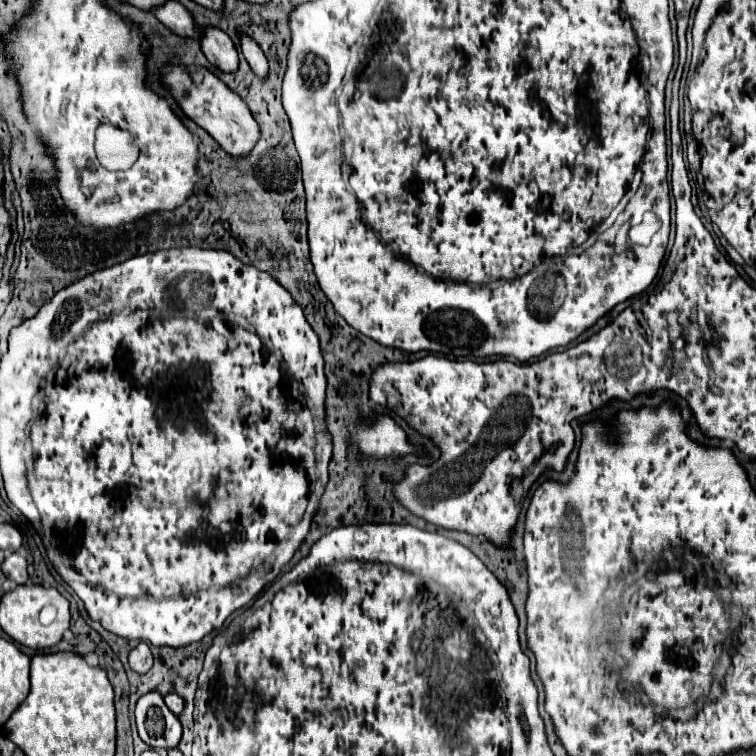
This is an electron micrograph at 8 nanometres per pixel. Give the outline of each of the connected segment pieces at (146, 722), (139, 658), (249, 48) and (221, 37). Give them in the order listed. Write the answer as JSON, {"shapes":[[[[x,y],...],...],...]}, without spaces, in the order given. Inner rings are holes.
{"shapes":[[[[146,692],[136,702],[136,728],[152,748],[176,748],[182,736],[178,718],[168,710],[160,692]]],[[[140,642],[128,656],[128,662],[130,662],[130,668],[138,674],[146,674],[150,668],[152,668],[152,654],[150,654],[150,648],[146,642]]],[[[240,32],[240,48],[242,48],[242,54],[244,54],[246,62],[256,72],[256,76],[260,76],[260,78],[266,76],[268,62],[266,62],[266,56],[262,54],[260,46],[256,44],[256,40],[252,40],[250,36],[244,36],[244,32]]],[[[204,26],[200,36],[200,46],[208,62],[224,72],[234,72],[238,68],[238,52],[234,42],[226,32],[216,26]]]]}

